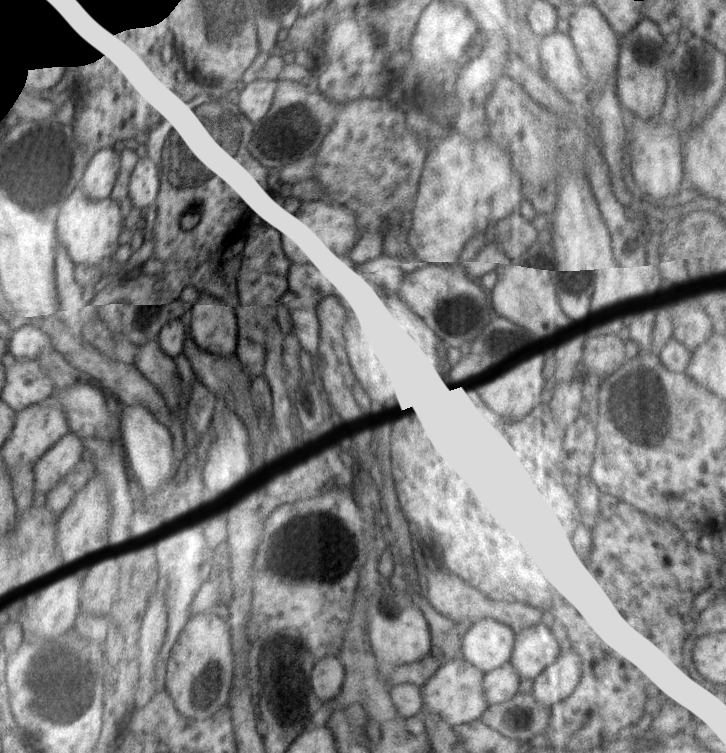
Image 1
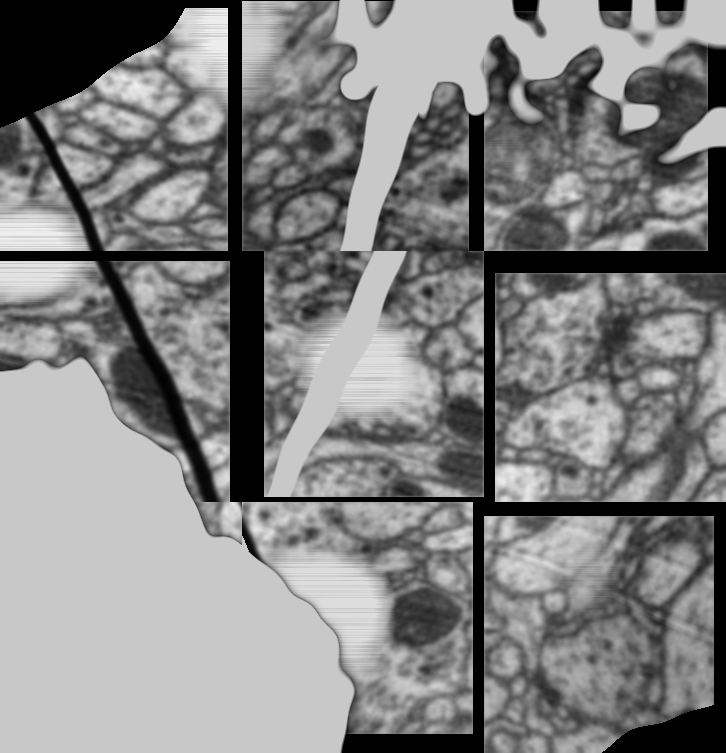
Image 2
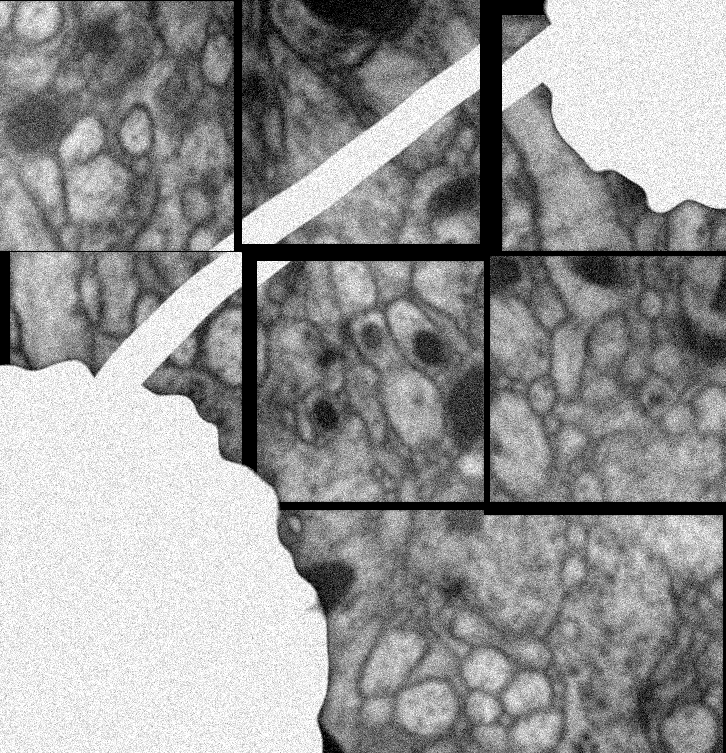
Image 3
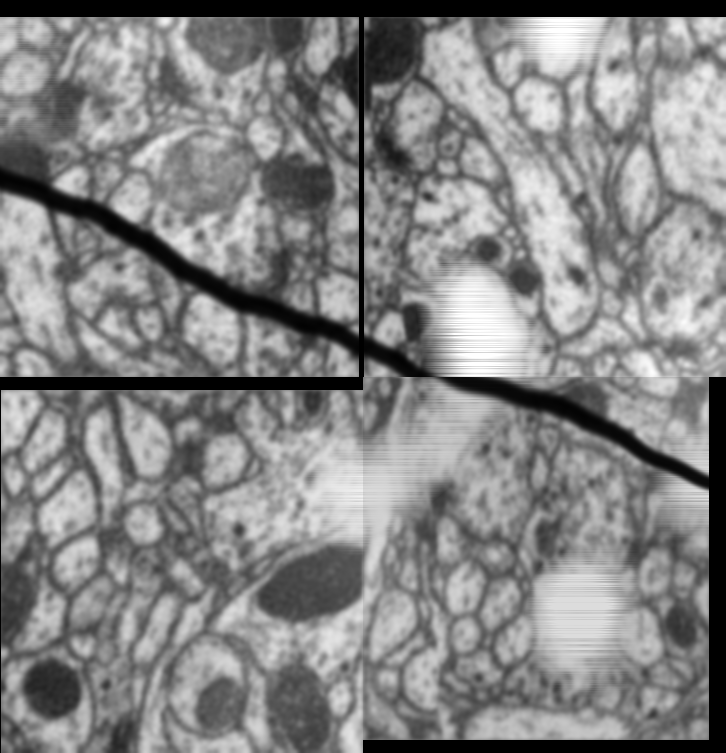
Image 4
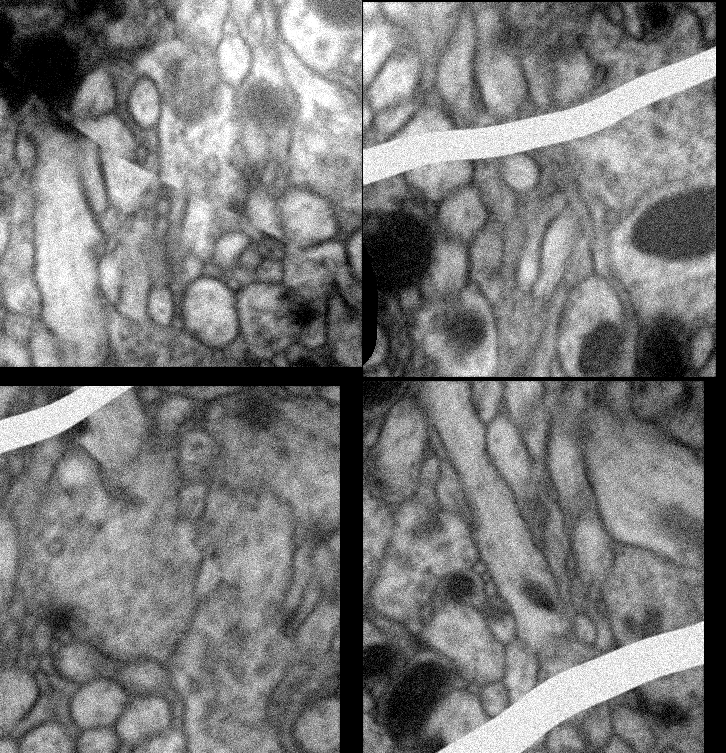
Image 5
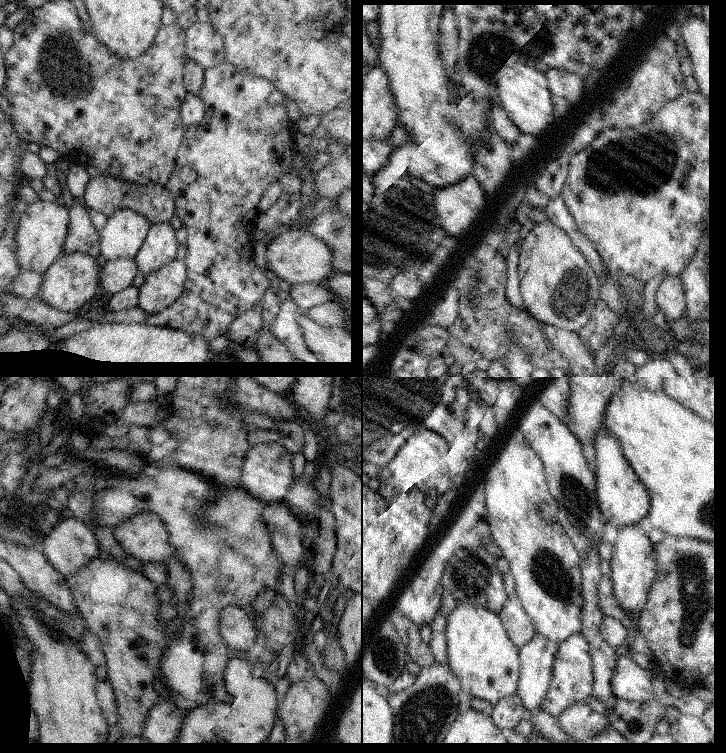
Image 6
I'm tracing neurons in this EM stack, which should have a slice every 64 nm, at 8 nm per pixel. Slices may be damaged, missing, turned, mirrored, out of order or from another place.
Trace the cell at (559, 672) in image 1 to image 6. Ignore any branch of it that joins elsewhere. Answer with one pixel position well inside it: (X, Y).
(159, 290)

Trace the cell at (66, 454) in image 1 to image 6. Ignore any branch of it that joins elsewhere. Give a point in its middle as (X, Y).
(375, 114)

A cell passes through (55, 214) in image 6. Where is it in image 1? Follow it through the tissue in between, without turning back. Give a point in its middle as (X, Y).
(397, 630)

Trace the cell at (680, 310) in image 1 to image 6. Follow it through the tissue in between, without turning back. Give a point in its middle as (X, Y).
(630, 682)

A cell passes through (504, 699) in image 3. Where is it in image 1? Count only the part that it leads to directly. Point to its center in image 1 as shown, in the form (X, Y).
(533, 649)

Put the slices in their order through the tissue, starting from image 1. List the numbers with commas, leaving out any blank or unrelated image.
1, 2, 4, 5, 3, 6

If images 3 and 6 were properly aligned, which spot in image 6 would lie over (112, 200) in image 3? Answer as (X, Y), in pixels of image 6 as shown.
(131, 607)

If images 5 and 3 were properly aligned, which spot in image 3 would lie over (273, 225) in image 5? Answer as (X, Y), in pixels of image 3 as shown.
(328, 284)

